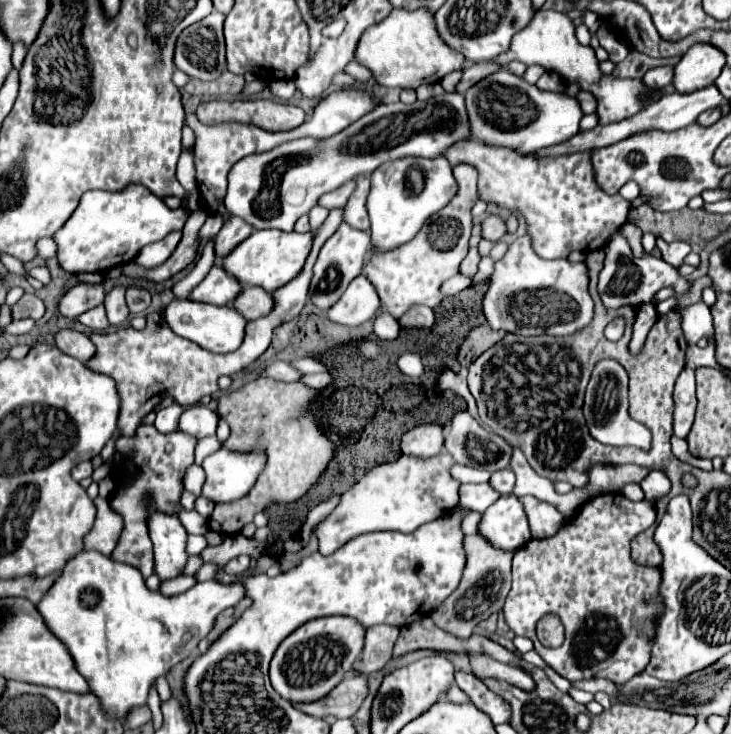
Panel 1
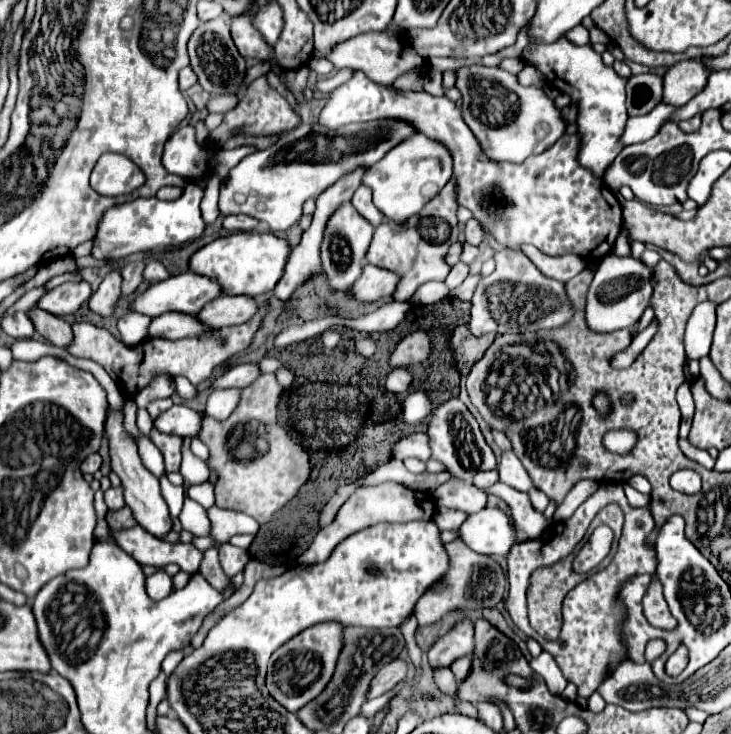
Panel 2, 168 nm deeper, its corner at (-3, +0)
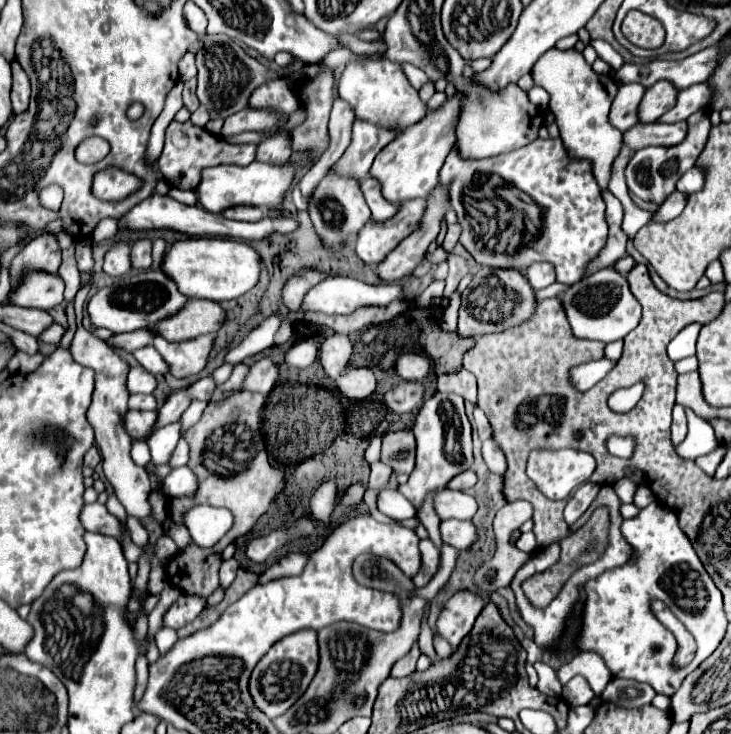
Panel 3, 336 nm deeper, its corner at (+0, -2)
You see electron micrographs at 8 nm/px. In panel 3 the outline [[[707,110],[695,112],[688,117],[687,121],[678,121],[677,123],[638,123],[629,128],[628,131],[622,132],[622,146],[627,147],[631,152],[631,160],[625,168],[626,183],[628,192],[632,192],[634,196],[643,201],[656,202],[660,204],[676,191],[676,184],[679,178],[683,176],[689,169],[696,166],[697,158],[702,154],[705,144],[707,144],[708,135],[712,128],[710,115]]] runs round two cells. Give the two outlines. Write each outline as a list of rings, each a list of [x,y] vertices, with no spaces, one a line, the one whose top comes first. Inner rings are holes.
[[[701,110],[688,117],[687,135],[678,145],[674,145],[672,147],[649,146],[641,149],[640,151],[631,153],[631,160],[626,165],[624,172],[626,175],[628,192],[631,191],[634,196],[638,197],[639,199],[643,199],[643,201],[651,201],[658,204],[665,202],[665,199],[667,199],[667,197],[669,197],[673,191],[676,191],[676,184],[677,181],[679,181],[679,178],[689,171],[689,169],[696,166],[697,158],[702,154],[705,144],[707,144],[708,135],[712,128],[709,120],[710,115],[708,113],[709,112],[707,112],[707,110]]]
[[[688,122],[677,123],[638,123],[622,132],[622,146],[631,153],[649,146],[672,147],[685,139],[688,132]]]

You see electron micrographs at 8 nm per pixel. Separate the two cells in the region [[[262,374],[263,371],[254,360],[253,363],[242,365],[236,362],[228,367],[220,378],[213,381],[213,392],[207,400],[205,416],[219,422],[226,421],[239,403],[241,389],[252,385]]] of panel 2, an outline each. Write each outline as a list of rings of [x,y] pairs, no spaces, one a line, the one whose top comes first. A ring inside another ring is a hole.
[[[253,360],[253,363],[236,362],[233,366],[228,367],[225,373],[213,381],[212,389],[228,389],[228,388],[245,388],[252,385],[254,380],[261,377],[263,371]]]
[[[240,388],[216,389],[208,398],[205,416],[210,416],[215,421],[226,421],[239,403]]]

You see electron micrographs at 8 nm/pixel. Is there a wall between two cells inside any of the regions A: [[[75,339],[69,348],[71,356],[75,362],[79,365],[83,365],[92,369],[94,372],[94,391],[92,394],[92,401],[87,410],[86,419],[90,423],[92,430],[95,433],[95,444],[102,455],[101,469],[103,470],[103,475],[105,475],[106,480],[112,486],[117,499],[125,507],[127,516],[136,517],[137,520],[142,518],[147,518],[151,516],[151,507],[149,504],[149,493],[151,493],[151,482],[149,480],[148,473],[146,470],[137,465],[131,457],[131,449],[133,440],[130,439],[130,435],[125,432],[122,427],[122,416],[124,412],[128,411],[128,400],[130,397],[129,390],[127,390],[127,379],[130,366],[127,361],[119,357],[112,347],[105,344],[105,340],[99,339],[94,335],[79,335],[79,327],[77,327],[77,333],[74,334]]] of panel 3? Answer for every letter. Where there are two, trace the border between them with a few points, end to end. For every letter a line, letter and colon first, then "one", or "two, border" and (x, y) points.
A: one

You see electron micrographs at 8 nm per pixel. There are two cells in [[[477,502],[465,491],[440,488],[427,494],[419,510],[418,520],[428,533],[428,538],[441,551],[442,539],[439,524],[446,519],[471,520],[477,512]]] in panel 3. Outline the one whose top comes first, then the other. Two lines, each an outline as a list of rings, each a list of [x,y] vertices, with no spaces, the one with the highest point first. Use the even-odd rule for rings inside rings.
[[[440,488],[432,496],[433,508],[440,521],[471,520],[477,512],[477,502],[465,491]]]
[[[433,490],[430,494],[427,494],[425,502],[423,502],[418,512],[418,520],[425,526],[429,540],[433,542],[438,552],[440,552],[442,539],[440,537],[439,524],[441,524],[441,521],[439,517],[436,516],[432,503],[432,496],[434,496],[435,493],[436,490]]]

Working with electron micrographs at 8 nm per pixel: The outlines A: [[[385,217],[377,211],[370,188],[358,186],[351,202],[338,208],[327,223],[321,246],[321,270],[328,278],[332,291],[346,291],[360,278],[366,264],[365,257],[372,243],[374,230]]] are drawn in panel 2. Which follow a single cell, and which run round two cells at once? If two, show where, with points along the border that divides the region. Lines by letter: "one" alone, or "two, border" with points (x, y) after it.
A: two, border (351, 202), (354, 209), (375, 227)

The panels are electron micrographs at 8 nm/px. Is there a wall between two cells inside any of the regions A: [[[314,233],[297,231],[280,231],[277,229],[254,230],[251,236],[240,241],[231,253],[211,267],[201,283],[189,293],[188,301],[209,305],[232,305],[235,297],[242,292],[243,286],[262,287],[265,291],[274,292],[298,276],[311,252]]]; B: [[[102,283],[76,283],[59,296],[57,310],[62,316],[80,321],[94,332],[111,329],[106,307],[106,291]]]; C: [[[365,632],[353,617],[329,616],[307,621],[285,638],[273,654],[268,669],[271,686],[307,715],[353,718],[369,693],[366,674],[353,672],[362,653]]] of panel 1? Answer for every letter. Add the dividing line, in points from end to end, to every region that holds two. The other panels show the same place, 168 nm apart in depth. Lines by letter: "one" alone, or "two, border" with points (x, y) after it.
A: two, border (218, 262), (229, 274), (242, 286)
B: two, border (103, 304), (101, 303), (89, 308), (77, 318)
C: two, border (353, 672), (348, 673), (323, 698), (311, 702), (296, 702), (294, 704)

